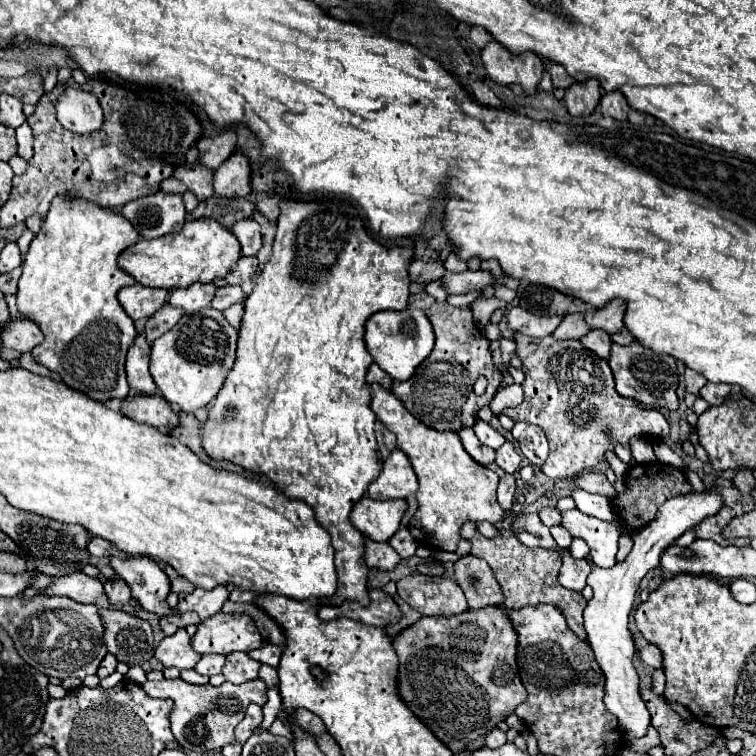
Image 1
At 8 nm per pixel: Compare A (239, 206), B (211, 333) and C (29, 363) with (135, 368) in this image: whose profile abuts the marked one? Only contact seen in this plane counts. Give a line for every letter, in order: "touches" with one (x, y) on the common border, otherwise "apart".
A: apart
B: touches (148, 368)
C: apart

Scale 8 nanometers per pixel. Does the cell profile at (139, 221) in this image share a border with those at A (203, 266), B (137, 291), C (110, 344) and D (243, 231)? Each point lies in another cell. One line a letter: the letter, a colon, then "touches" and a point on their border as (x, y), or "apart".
A: touches (165, 234)
B: apart
C: touches (129, 222)
D: apart

